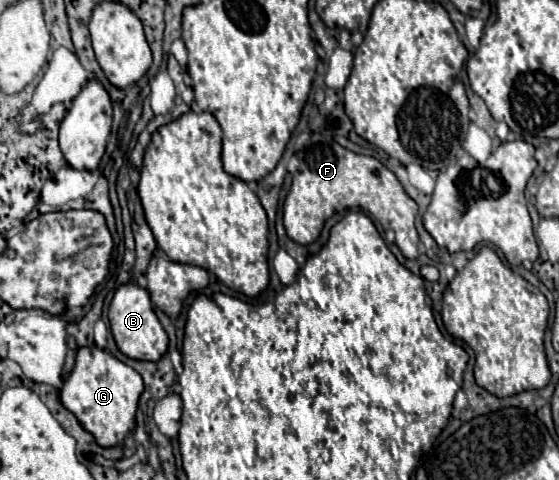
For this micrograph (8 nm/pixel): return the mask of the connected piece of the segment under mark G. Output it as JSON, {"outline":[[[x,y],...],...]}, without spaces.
{"outline":[[[94,346],[78,350],[76,366],[60,390],[60,400],[102,448],[112,448],[122,444],[128,432],[136,430],[136,408],[142,392],[142,378],[134,368]]]}

